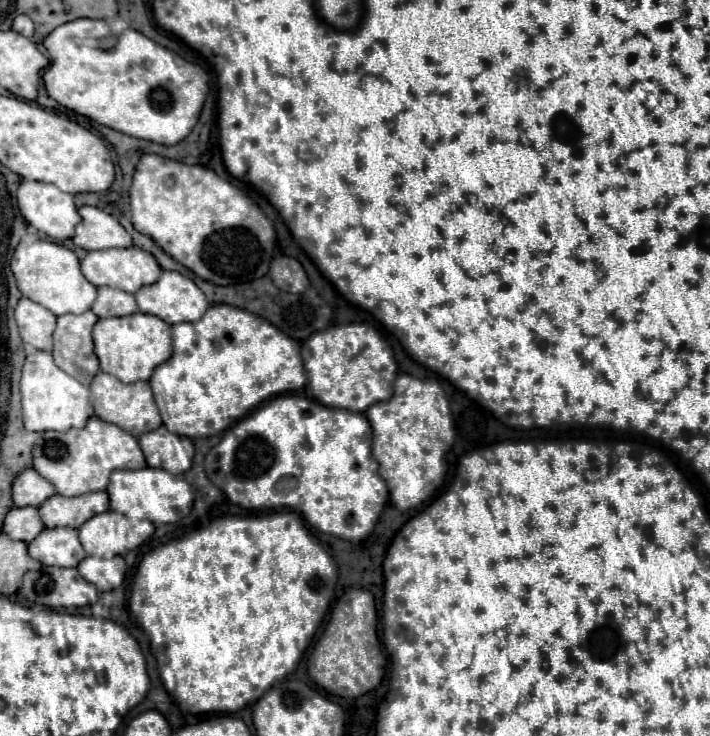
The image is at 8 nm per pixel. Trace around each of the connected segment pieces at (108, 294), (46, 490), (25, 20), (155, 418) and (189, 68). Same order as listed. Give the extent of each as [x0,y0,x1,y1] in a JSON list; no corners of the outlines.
[[92,287,138,317],[14,469,56,507],[12,15,34,37],[90,371,162,437],[42,19,208,145]]

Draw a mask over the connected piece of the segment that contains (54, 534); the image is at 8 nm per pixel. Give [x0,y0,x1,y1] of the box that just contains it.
[28,527,86,567]

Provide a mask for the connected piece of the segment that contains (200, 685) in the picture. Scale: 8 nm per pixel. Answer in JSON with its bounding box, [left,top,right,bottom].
[130,511,336,713]

